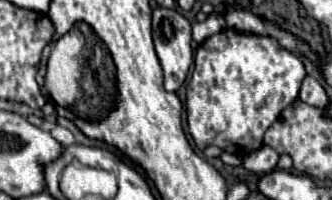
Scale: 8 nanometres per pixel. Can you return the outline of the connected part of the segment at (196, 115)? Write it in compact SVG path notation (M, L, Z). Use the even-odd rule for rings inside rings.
M225 29L205 39L197 49L195 67L187 83L187 125L196 146L203 151L207 145L217 145L219 149L239 157L245 157L251 151L259 149L263 145L263 135L271 123L287 105L297 99L303 77L305 67L301 57L281 49L273 37L259 37Z

